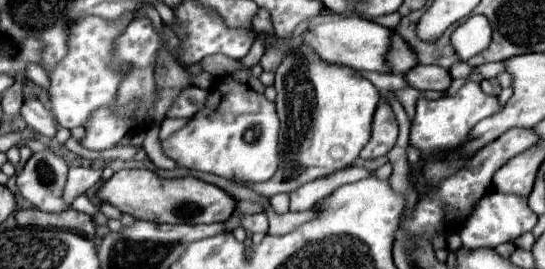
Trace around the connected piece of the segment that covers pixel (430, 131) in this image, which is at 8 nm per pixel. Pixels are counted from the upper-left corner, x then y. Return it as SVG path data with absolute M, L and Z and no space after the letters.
M466 80L464 86L454 96L444 96L438 100L424 100L424 98L418 100L416 116L412 120L412 130L410 130L410 144L416 146L422 152L422 156L458 148L474 124L478 124L482 118L496 114L498 110L502 110L502 106L494 96L484 94L478 82Z

